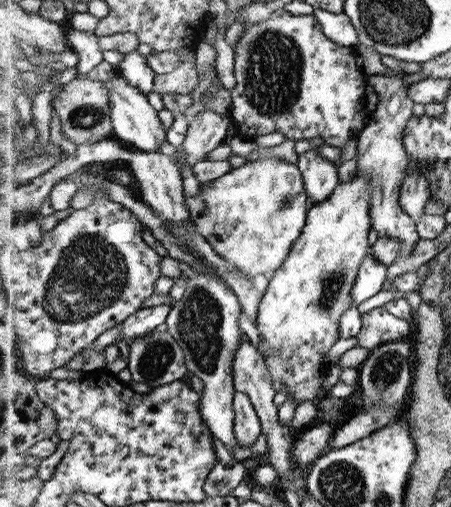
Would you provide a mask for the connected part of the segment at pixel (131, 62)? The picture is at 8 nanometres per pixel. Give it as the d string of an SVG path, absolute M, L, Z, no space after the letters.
M133 52L125 55L125 60L118 69L130 81L133 87L137 87L151 95L155 91L155 77L157 72L150 66L148 56L144 53Z

